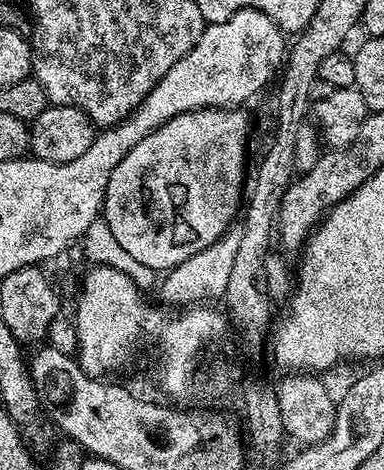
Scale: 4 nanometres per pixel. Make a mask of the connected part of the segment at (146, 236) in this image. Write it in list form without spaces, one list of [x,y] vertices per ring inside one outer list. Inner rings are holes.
[[[220,108],[217,110],[194,110],[185,112],[181,116],[173,116],[173,120],[161,124],[161,128],[149,132],[149,136],[145,136],[145,140],[136,144],[127,153],[125,160],[121,160],[121,164],[117,164],[117,168],[113,168],[113,172],[109,176],[107,191],[103,197],[101,217],[108,222],[113,237],[138,263],[145,264],[156,272],[171,271],[182,261],[188,260],[202,249],[209,248],[236,221],[241,210],[241,203],[245,198],[245,184],[243,188],[243,169],[247,166],[247,146],[243,143],[247,138],[247,114],[245,111],[246,109],[243,108]]]

